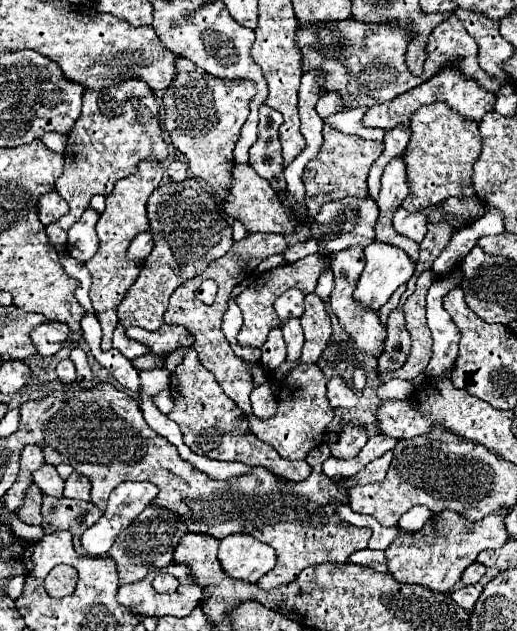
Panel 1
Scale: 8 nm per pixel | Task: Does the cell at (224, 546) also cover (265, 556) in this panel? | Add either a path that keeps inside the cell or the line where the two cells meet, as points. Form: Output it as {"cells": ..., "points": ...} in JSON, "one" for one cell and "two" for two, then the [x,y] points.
{"cells":"one","points":[[262,560]]}

